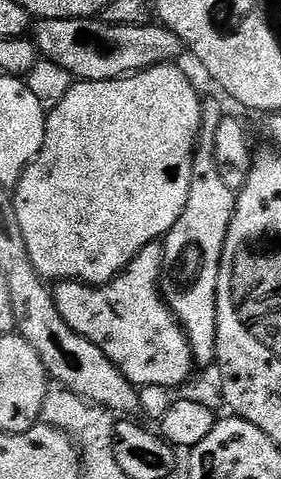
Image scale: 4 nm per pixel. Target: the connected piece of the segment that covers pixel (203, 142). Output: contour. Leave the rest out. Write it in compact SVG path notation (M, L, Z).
M207 103L202 109L202 130L198 133L198 146L192 162L192 186L184 214L164 238L164 262L160 287L170 312L182 327L194 355L195 365L213 365L216 354L216 290L224 242L228 226L234 217L236 194L224 183L214 153L216 130L220 126L224 109Z

